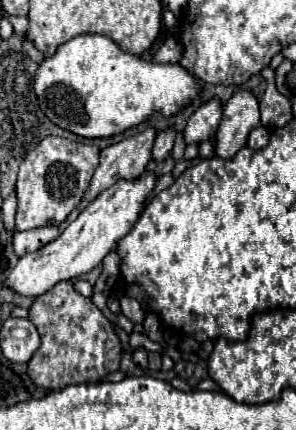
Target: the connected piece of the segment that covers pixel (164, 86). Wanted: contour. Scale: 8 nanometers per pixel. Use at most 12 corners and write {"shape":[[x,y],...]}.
{"shape":[[82,34],[44,58],[42,112],[82,138],[176,116],[202,88]]}

